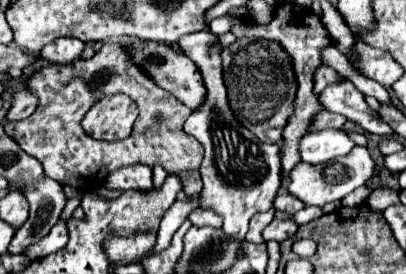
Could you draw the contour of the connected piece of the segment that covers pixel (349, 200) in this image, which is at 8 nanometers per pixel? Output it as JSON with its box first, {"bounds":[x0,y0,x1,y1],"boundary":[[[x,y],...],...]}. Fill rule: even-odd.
{"bounds":[341,186,374,207],"boundary":[[[361,186],[345,196],[341,203],[343,206],[354,207],[363,203],[363,201],[373,192],[374,189],[367,186]]]}

